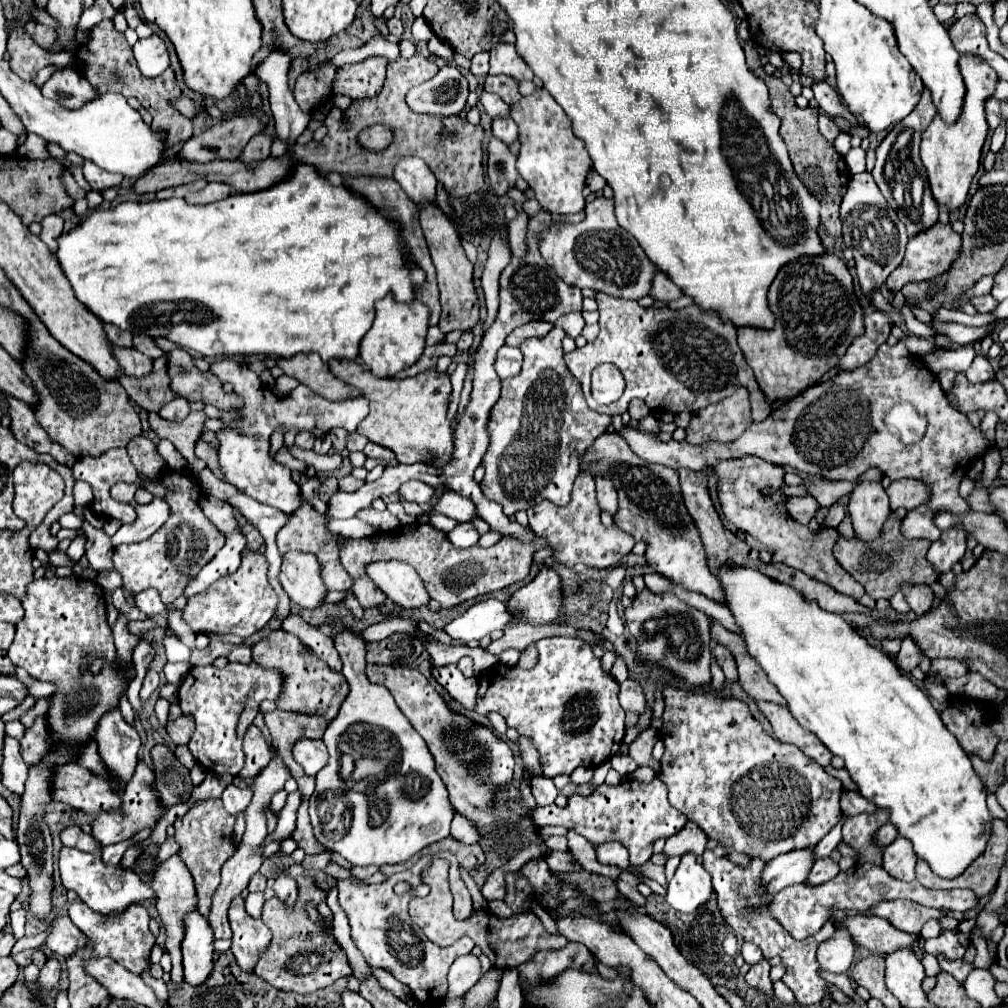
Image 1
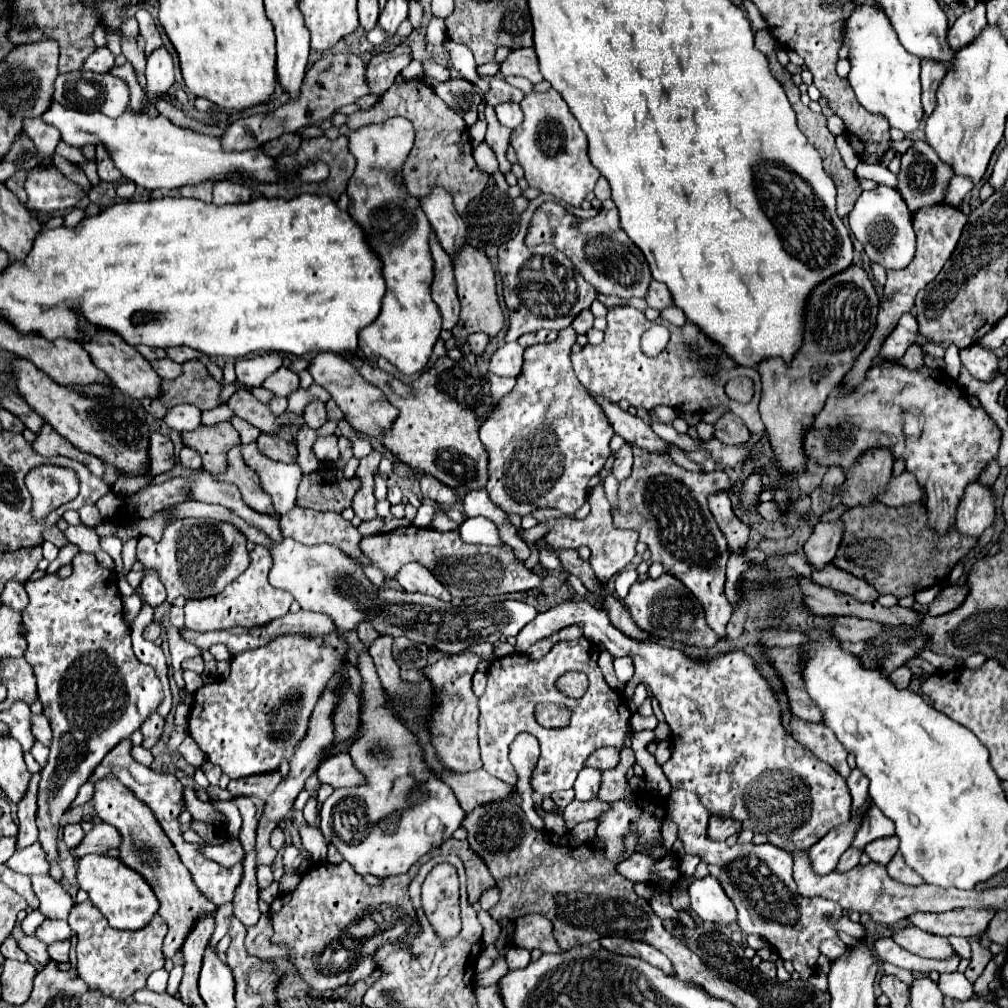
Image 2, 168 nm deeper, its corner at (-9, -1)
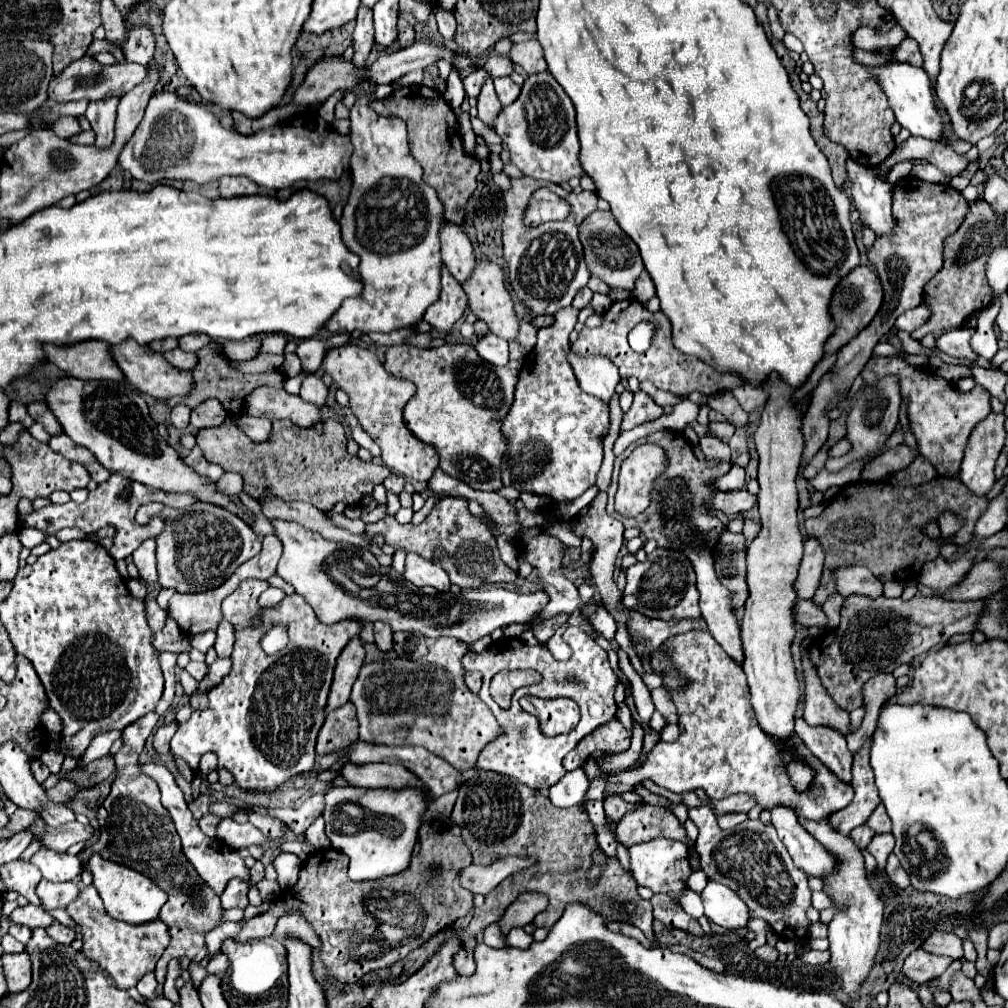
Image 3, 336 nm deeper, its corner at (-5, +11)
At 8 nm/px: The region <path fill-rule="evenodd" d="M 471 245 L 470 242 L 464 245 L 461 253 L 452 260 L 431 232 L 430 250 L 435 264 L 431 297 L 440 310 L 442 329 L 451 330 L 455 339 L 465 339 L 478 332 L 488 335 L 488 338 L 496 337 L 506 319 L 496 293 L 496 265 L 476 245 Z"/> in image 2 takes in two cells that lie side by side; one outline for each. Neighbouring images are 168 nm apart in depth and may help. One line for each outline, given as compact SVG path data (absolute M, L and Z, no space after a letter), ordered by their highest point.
M431 232L430 250L435 264L431 297L440 310L442 329L450 331L457 325L461 310L461 303L457 295L457 281L454 276L454 264L448 253L438 243L433 232Z
M472 243L464 245L461 253L453 260L454 276L457 281L457 295L461 303L461 310L457 325L452 329L455 339L465 339L469 335L482 333L490 337L496 337L500 333L506 315L500 307L495 280L496 265L492 264L485 253L480 252Z

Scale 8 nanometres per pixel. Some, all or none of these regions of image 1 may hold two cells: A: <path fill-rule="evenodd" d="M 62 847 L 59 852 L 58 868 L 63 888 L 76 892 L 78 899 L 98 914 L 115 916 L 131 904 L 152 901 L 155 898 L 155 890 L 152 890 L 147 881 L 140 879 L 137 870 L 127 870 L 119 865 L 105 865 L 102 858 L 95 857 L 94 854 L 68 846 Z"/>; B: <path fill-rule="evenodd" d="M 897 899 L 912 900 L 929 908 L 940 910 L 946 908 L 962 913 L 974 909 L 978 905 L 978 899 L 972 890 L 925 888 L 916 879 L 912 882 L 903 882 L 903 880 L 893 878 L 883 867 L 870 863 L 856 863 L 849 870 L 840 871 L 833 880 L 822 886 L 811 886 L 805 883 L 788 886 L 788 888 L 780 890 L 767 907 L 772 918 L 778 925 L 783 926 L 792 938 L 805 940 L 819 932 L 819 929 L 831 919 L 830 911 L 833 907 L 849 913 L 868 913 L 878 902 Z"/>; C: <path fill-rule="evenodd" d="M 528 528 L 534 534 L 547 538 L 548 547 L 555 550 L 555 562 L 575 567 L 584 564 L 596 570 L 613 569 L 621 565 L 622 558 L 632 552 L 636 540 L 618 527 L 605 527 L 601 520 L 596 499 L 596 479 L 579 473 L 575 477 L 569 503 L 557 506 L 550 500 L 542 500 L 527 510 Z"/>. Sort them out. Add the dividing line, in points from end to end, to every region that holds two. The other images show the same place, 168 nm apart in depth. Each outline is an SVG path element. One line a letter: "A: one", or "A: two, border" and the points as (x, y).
A: one
B: one
C: one

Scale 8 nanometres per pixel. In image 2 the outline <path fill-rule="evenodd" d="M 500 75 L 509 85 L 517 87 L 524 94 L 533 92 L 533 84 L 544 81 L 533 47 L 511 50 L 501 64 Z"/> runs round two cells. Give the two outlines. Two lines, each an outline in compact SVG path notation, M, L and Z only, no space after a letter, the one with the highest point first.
M533 47L511 50L508 57L501 64L500 75L503 78L523 77L533 84L544 81L539 69L538 56L536 56Z
M511 76L510 78L505 78L505 81L512 85L512 87L517 87L524 94L533 92L533 83L528 81L528 79L519 77L519 76Z

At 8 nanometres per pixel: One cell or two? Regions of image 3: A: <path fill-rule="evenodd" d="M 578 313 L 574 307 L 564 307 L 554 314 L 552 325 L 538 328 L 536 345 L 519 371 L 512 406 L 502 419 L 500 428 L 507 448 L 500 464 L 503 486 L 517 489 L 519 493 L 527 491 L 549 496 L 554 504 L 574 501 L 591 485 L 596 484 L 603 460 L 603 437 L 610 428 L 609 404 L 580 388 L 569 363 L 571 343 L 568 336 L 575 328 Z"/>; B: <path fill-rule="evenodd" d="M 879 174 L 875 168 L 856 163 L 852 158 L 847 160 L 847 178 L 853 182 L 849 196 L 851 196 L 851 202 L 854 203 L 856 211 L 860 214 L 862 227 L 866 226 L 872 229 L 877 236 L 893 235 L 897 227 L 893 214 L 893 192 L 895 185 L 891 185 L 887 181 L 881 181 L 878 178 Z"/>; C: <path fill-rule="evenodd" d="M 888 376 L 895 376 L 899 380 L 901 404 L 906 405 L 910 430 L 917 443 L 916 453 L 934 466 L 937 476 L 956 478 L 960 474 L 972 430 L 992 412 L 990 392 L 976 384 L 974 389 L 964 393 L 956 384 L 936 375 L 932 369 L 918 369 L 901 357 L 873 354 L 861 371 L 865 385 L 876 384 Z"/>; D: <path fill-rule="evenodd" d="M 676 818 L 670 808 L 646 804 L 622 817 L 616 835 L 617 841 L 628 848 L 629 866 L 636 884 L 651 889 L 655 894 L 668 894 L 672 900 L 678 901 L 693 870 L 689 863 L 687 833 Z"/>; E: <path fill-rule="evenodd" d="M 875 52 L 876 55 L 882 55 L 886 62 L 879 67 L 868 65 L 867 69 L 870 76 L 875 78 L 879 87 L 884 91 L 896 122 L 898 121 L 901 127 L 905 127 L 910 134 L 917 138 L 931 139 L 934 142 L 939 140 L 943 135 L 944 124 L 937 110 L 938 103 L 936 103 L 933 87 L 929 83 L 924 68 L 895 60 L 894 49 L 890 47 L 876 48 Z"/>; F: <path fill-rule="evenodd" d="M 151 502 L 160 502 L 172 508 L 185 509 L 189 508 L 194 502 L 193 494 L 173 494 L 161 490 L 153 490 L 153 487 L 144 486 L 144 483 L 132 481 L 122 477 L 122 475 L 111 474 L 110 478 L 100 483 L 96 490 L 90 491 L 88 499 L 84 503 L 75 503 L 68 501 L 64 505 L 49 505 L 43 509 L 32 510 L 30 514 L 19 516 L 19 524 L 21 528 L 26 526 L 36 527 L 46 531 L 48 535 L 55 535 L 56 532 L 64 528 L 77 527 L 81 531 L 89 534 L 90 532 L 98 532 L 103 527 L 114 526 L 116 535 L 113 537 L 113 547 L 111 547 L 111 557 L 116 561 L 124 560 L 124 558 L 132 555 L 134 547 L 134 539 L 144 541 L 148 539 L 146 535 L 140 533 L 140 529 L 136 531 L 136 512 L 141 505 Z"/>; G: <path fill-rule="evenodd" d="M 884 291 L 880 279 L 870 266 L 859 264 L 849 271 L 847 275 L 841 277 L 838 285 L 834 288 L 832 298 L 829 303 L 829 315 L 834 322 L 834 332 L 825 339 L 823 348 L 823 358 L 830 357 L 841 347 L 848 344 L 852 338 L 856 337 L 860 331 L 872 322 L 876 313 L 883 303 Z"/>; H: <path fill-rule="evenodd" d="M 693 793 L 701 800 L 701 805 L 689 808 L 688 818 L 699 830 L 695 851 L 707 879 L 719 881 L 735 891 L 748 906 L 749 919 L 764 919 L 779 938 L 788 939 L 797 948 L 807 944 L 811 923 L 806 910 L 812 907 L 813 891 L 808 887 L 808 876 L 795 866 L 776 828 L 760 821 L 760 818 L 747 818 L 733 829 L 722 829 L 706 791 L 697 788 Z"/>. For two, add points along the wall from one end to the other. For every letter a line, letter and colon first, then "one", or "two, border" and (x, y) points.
A: one
B: one
C: one
D: two, border (686, 844), (676, 838), (660, 836), (632, 844), (628, 848)
E: one
F: one
G: one
H: one

